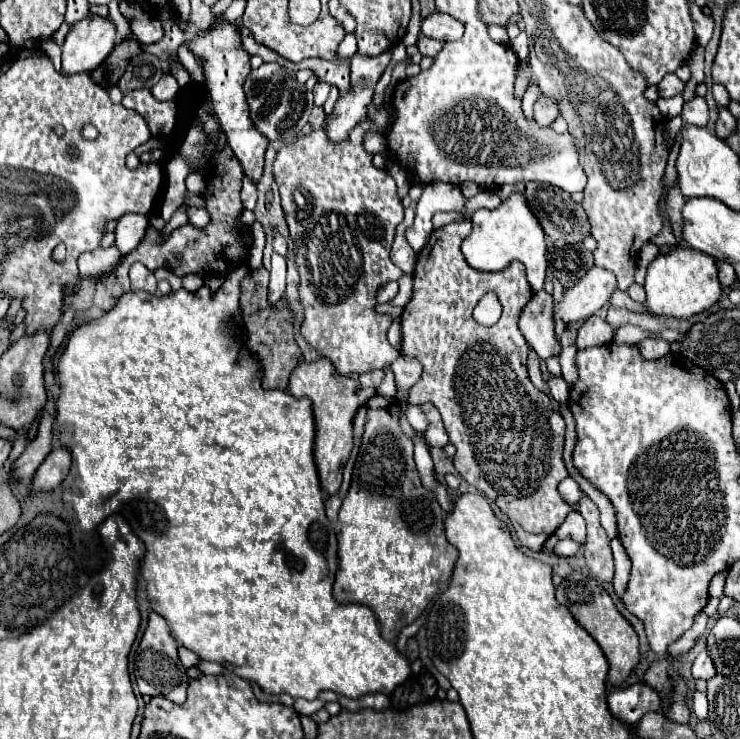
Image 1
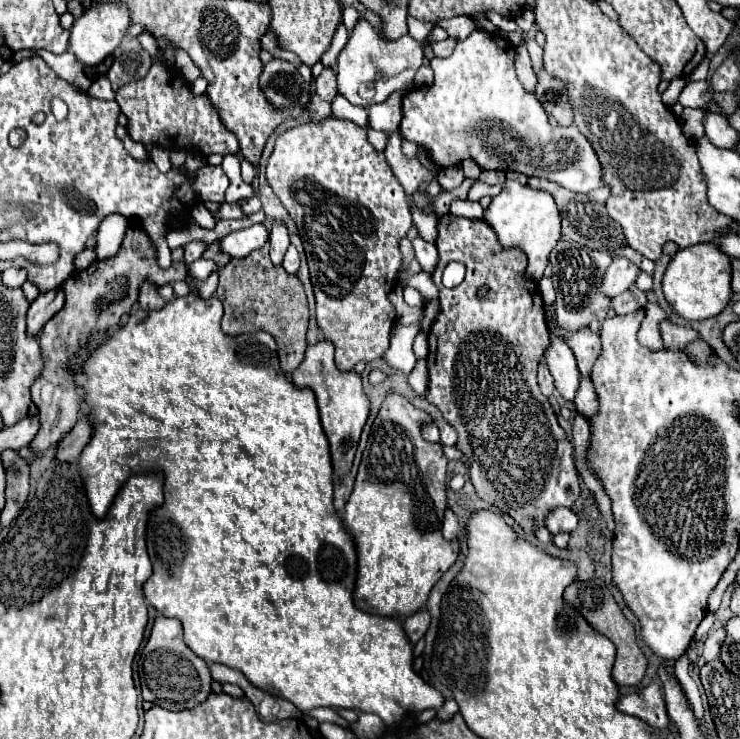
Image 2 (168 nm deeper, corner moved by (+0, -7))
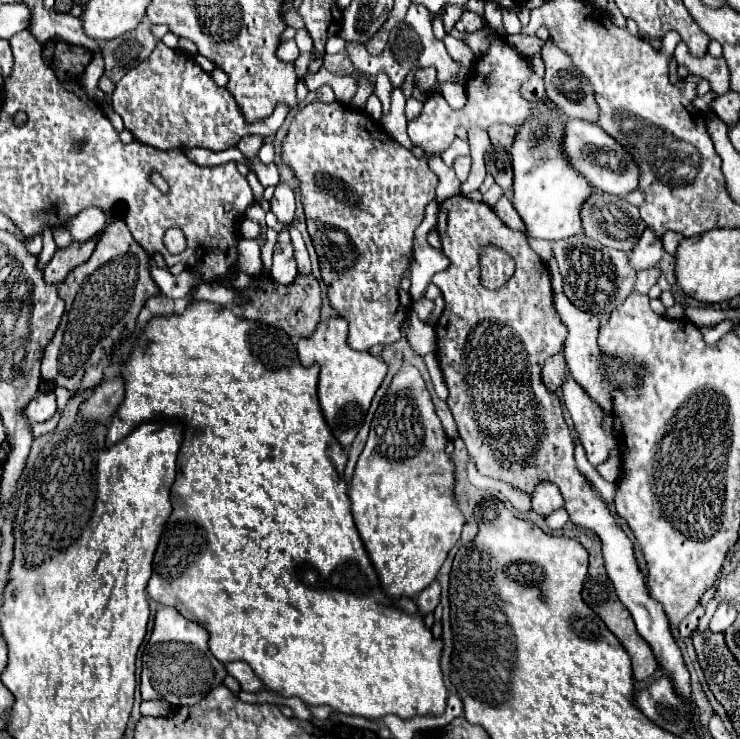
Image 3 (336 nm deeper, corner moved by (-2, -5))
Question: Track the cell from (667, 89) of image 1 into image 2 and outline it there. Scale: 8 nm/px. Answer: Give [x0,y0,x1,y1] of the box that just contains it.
[678,81,712,107]

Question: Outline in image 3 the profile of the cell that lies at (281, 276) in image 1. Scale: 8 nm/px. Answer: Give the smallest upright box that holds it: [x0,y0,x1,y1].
[272,183,296,223]

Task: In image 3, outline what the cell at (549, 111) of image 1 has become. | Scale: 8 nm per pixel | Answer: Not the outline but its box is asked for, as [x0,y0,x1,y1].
[542,39,600,123]

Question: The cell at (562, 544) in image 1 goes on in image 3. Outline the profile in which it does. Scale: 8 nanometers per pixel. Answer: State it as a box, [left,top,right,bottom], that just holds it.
[546,509,568,529]

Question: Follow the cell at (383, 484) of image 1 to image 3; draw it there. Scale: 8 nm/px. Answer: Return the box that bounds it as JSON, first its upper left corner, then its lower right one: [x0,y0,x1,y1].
[348,363,466,597]

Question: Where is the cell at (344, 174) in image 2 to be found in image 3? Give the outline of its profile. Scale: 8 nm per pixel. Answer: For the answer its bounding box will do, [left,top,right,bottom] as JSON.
[282,101,438,351]

